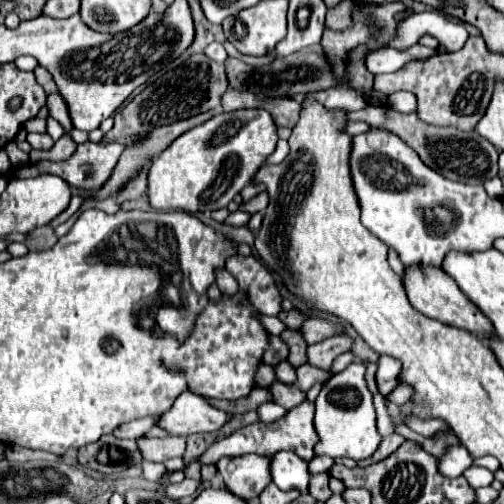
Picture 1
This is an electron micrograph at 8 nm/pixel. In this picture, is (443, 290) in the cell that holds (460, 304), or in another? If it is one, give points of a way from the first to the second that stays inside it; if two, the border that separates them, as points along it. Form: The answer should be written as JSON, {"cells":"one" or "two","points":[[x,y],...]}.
{"cells":"one","points":[[452,295]]}

